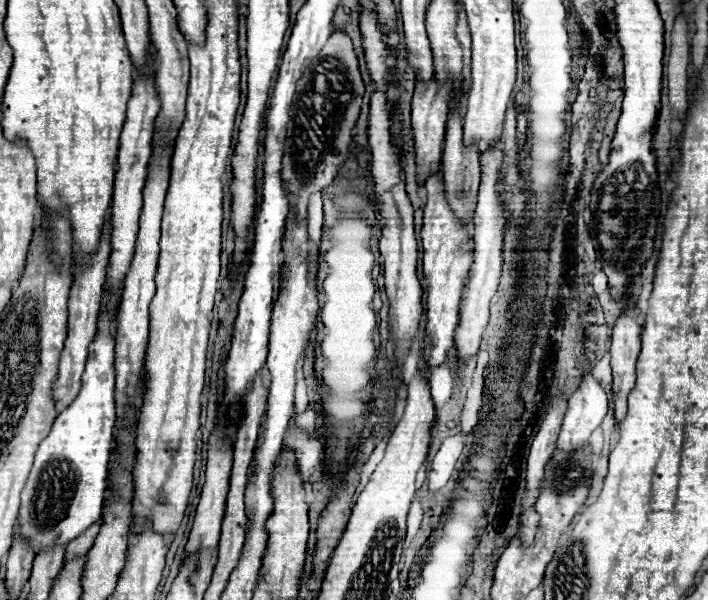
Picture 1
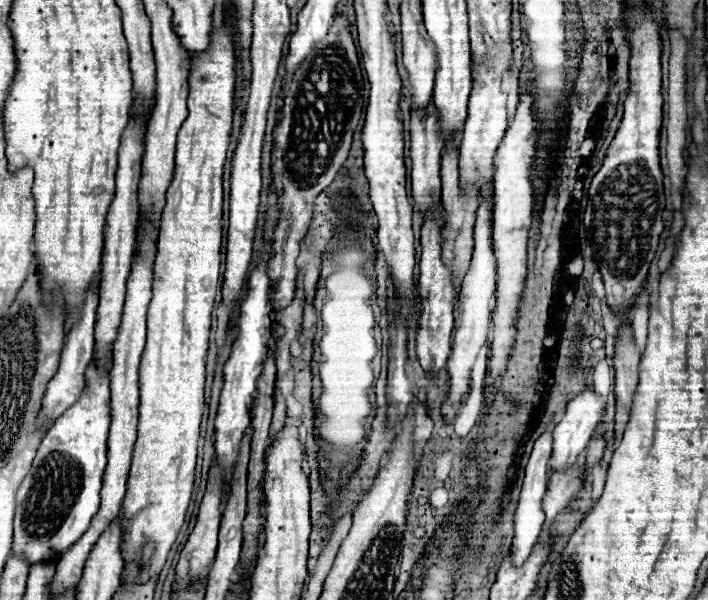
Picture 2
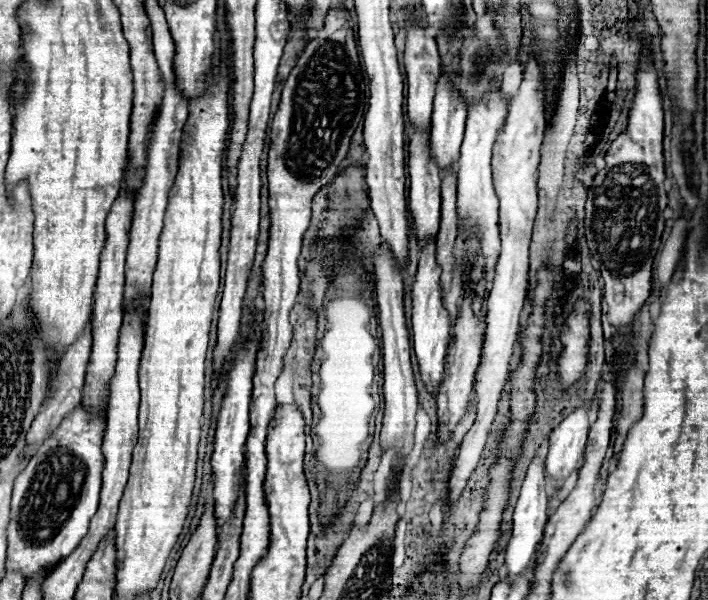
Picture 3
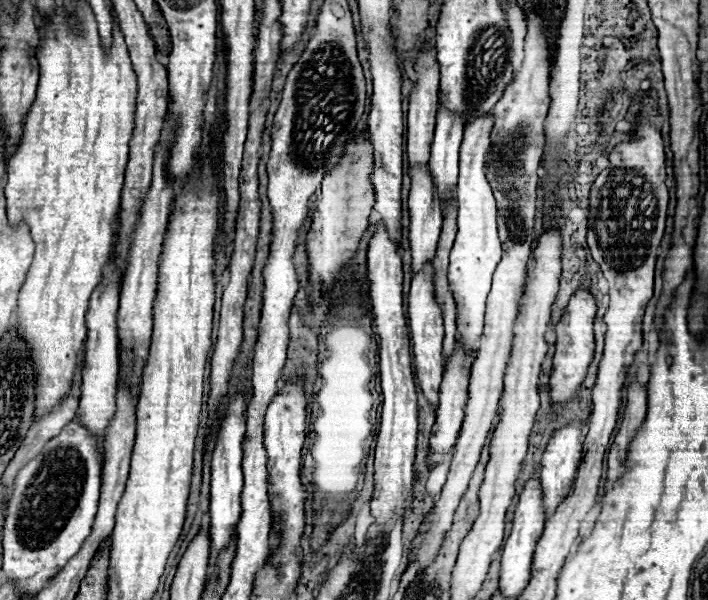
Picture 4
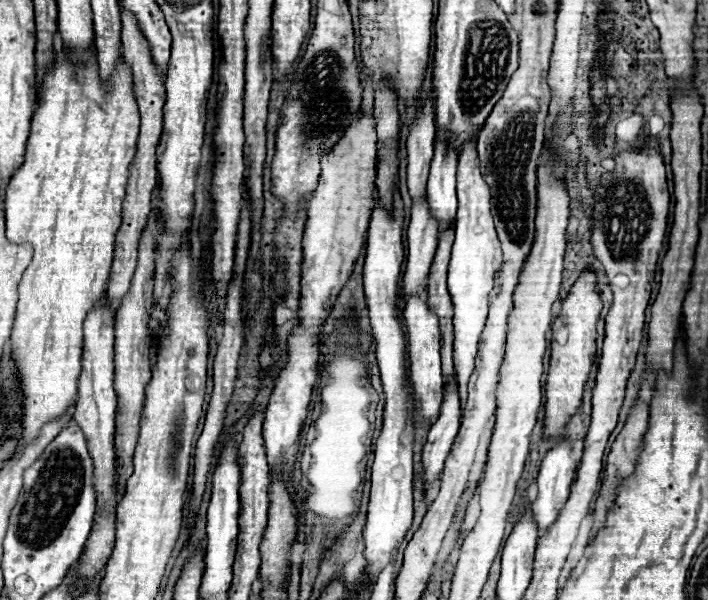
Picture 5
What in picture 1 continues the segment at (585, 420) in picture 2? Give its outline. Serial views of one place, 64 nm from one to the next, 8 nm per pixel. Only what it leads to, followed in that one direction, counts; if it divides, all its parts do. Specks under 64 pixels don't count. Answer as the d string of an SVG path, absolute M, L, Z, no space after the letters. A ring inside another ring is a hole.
M590 370L584 372L580 388L568 398L568 412L562 422L558 436L558 448L572 452L584 446L590 434L600 426L608 410L608 396L602 384L592 376Z

